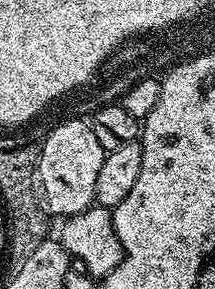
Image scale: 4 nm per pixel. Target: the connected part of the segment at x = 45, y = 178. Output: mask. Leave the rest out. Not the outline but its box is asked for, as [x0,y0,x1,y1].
[38,119,105,219]

